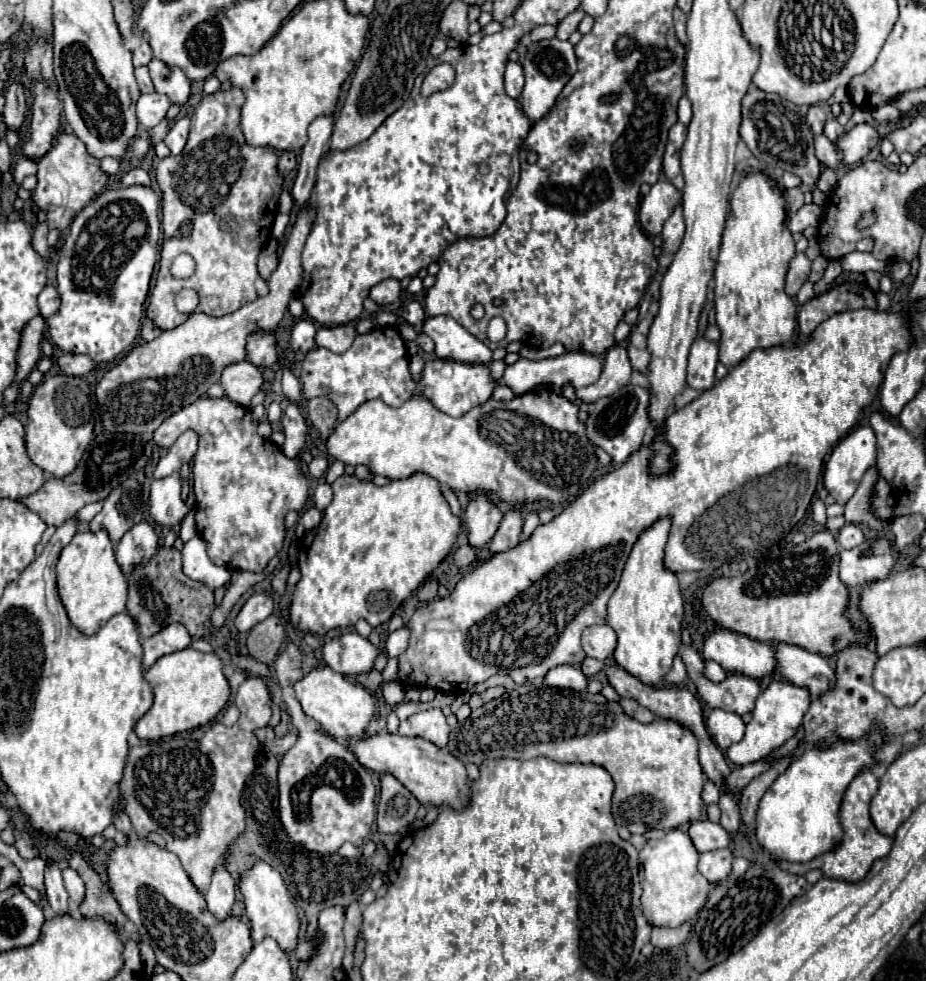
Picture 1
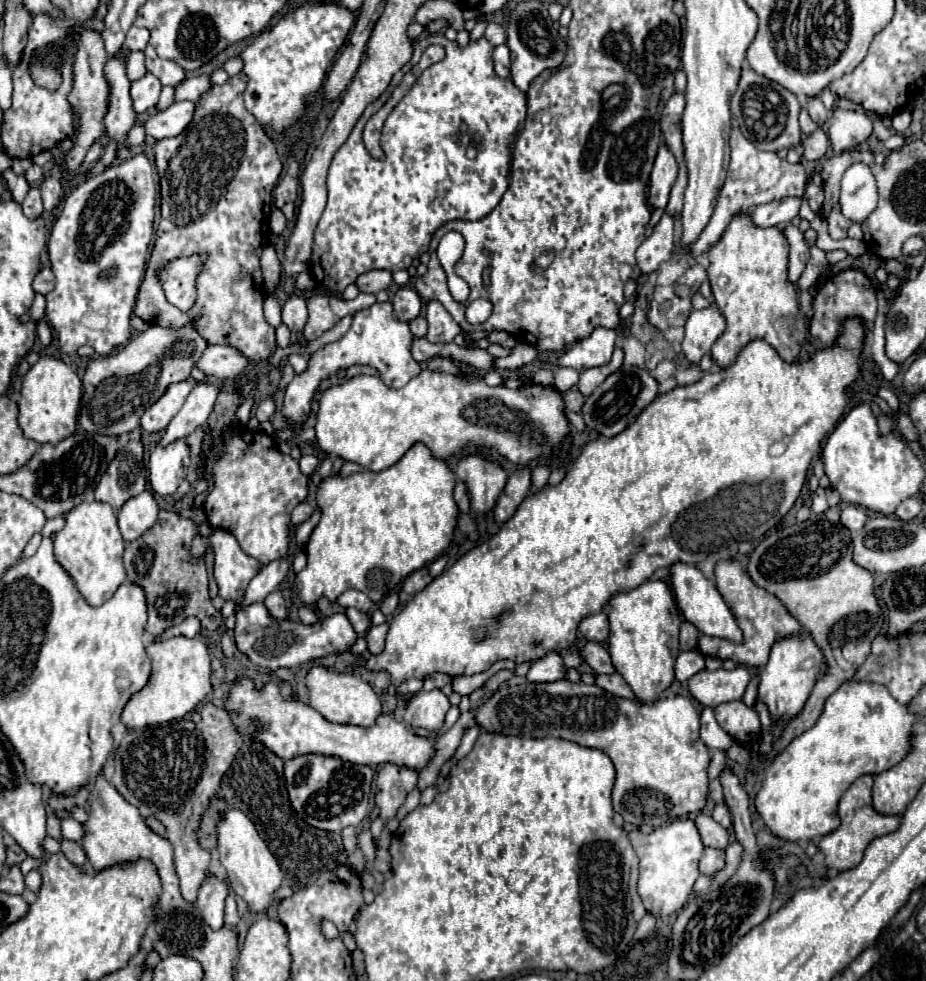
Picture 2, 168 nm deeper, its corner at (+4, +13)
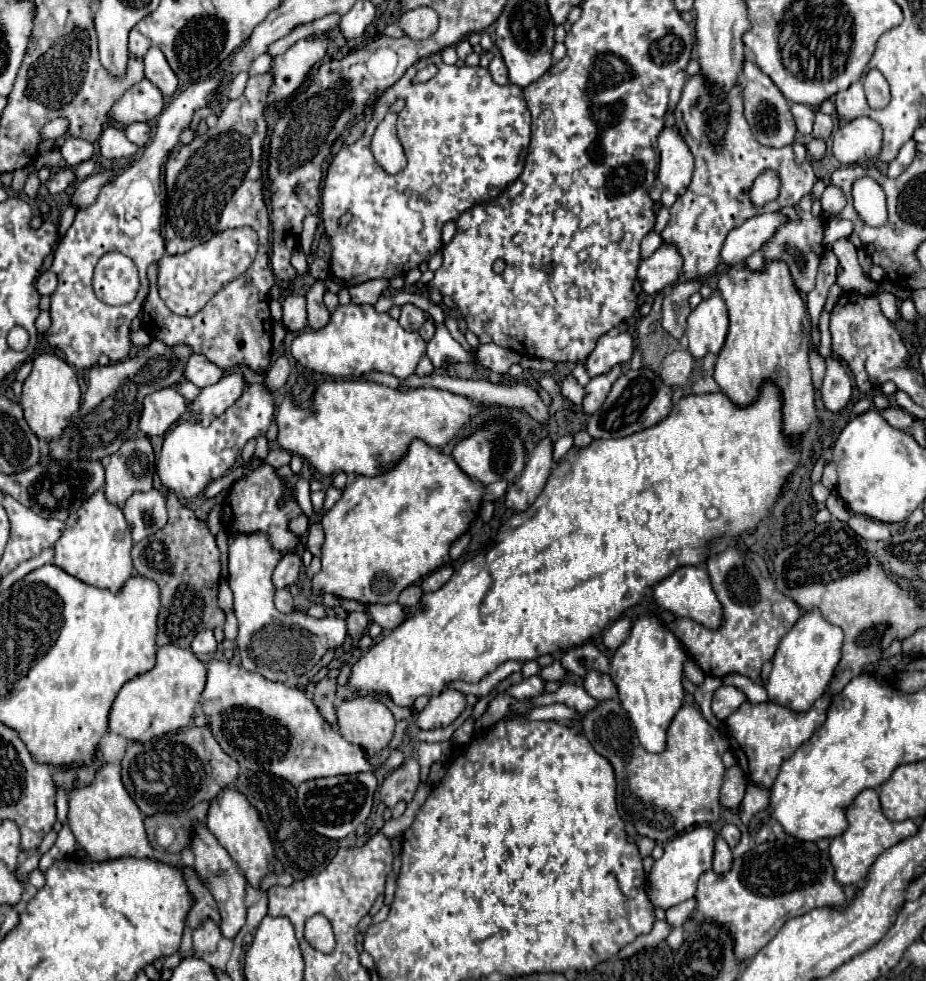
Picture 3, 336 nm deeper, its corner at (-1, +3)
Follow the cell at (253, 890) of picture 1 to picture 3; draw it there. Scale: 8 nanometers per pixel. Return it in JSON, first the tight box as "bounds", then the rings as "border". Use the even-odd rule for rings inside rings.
{"bounds":[207,788,273,890],"border":[[[223,788],[219,796],[211,802],[207,812],[207,828],[215,834],[219,844],[229,852],[229,856],[237,862],[241,872],[245,874],[247,882],[257,890],[261,878],[269,874],[269,860],[273,858],[273,844],[263,830],[257,810],[249,804],[247,796],[235,788]]]}

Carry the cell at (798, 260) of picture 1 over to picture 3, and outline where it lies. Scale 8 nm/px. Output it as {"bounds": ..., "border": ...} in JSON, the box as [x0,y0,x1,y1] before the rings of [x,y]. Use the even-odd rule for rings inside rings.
{"bounds":[745,194,825,292],"border":[[[807,194],[803,196],[803,200],[797,204],[797,216],[799,220],[787,220],[785,224],[781,224],[777,228],[777,232],[753,254],[745,260],[747,268],[753,270],[753,272],[761,272],[765,262],[773,262],[773,260],[781,260],[789,266],[789,272],[791,272],[791,278],[793,278],[793,284],[799,292],[811,292],[815,288],[815,276],[817,276],[817,266],[819,266],[819,260],[821,256],[825,254],[825,246],[823,246],[823,220],[819,216],[813,216],[811,214],[811,204],[813,204],[813,198]]]}

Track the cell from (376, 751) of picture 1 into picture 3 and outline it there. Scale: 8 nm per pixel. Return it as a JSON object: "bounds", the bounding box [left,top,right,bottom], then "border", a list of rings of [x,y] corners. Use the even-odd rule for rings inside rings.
{"bounds":[201,660,371,786],"border":[[[229,660],[207,662],[207,684],[201,694],[207,726],[225,754],[247,770],[275,774],[293,786],[327,776],[357,774],[371,770],[365,752],[331,728],[303,690],[283,682],[271,682]]]}

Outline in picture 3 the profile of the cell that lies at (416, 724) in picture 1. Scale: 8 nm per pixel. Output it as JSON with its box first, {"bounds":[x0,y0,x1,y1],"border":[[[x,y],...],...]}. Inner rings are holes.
{"bounds":[417,688,465,730],"border":[[[453,688],[443,690],[439,696],[431,698],[429,704],[419,712],[417,726],[421,730],[445,728],[465,710],[465,694]]]}

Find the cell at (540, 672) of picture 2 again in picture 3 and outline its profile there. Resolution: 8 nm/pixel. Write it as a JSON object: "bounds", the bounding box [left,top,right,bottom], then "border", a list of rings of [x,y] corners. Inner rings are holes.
{"bounds":[507,676,545,700],"border":[[[531,676],[531,678],[527,678],[527,680],[523,680],[523,682],[515,684],[515,686],[511,686],[507,690],[507,694],[515,696],[519,700],[521,698],[533,698],[533,696],[539,696],[543,692],[543,686],[545,686],[545,682],[539,676]]]}

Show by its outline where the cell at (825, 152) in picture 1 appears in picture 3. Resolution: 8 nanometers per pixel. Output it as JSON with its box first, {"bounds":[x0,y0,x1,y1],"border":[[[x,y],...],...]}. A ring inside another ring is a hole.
{"bounds":[791,104,815,136],"border":[[[791,104],[791,114],[793,114],[793,118],[795,118],[797,132],[803,134],[803,136],[811,134],[815,112],[813,112],[809,106],[805,106],[805,104]]]}

